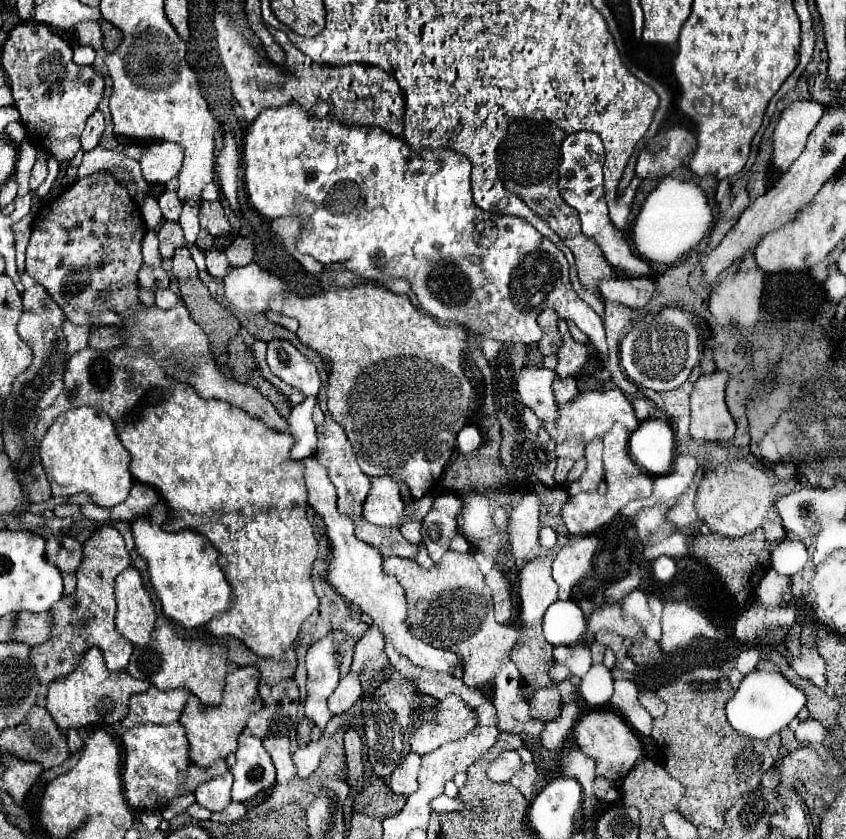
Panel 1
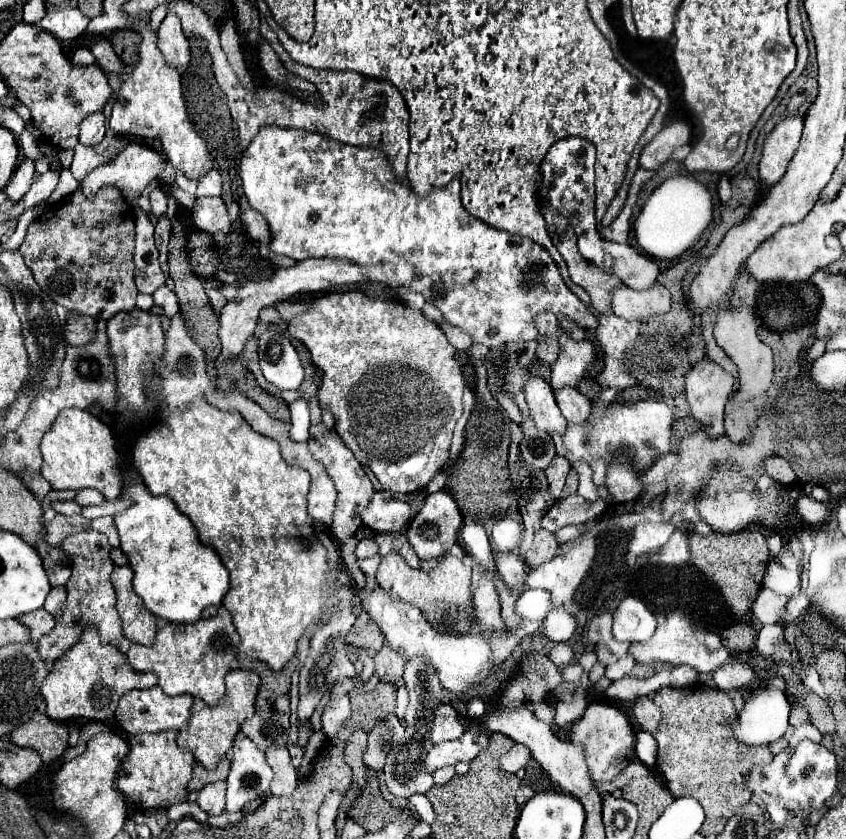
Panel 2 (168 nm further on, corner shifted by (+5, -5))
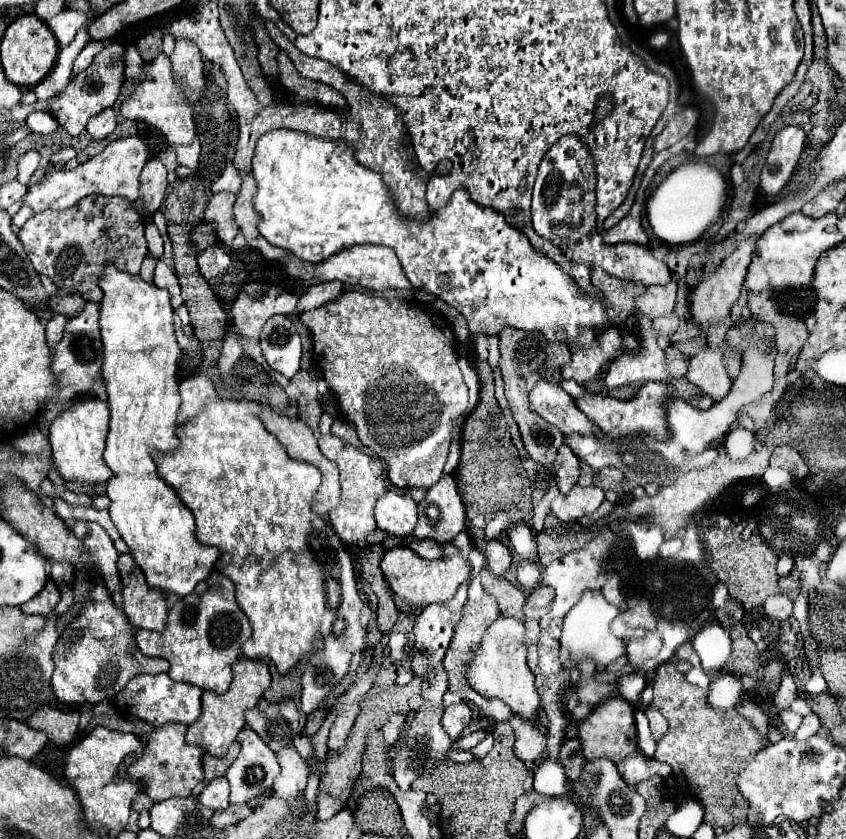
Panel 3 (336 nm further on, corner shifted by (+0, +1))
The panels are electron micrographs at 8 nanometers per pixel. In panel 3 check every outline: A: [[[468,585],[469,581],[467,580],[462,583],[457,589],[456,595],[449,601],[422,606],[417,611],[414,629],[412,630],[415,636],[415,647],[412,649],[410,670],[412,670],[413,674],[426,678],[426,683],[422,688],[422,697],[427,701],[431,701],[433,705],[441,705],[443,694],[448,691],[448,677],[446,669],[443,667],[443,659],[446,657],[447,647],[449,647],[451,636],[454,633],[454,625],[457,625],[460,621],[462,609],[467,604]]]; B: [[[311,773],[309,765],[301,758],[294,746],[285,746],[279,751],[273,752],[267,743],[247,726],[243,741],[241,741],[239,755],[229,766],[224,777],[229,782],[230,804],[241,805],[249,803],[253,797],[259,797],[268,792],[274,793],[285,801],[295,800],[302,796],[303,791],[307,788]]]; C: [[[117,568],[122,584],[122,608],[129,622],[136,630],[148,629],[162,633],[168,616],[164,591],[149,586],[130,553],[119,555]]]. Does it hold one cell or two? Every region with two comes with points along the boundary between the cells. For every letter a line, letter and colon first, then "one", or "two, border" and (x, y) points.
A: one
B: two, border (276, 752), (275, 756), (280, 771), (272, 782), (272, 791)
C: one

